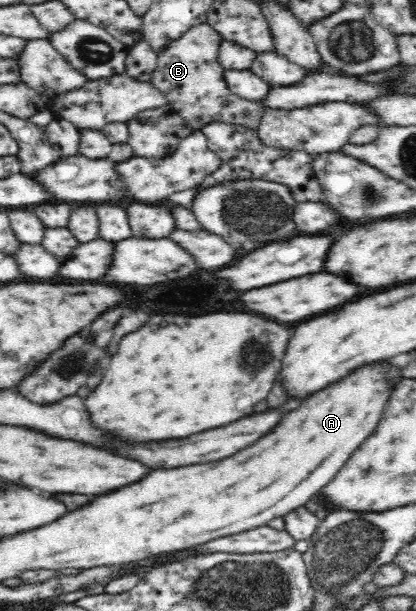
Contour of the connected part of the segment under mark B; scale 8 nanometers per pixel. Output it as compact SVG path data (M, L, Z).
M207 22L191 27L182 37L172 39L157 51L157 66L149 81L169 101L169 107L178 112L194 130L212 122L231 123L256 130L264 107L250 100L243 100L230 91L224 81L218 51L223 42L221 35Z

